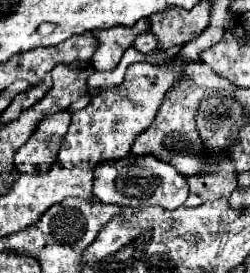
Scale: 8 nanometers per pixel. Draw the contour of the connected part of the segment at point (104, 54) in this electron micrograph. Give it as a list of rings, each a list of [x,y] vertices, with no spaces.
[[[141,19],[141,23],[132,27],[116,26],[97,31],[97,35],[93,35],[97,39],[97,49],[91,59],[93,67],[97,71],[113,71],[141,31],[149,31],[147,19]]]

